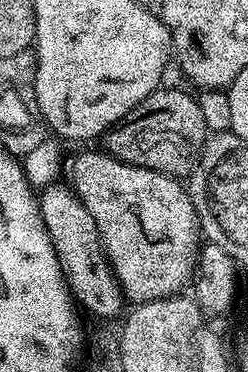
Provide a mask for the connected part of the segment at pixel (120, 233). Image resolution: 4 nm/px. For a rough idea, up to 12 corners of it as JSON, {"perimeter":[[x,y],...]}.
{"perimeter":[[84,152],[70,184],[123,299],[193,283],[202,218],[177,177]]}

